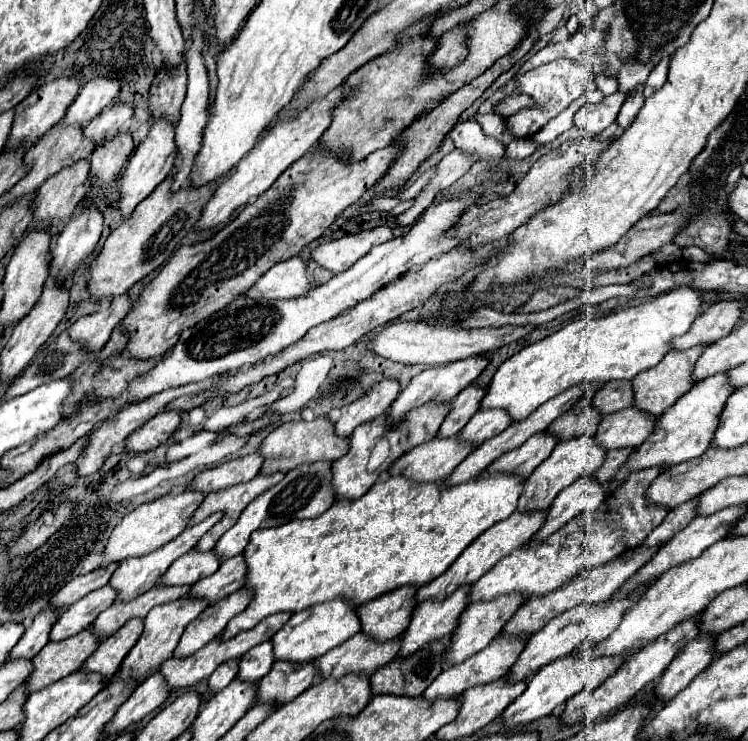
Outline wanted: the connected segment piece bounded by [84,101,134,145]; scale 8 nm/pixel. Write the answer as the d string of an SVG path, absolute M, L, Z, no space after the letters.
M112 101L110 109L104 109L98 117L94 117L94 121L90 121L90 125L86 125L84 135L98 145L104 139L114 137L118 129L124 129L126 123L132 119L132 113L132 105L118 105L118 101Z

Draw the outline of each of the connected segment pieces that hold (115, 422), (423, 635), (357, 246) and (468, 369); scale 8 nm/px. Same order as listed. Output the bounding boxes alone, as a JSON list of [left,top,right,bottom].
[[76,375,220,477],[398,585,470,657],[312,225,394,273],[388,355,488,423]]

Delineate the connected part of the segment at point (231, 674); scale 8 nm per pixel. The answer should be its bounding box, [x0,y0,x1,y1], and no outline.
[208,659,238,693]

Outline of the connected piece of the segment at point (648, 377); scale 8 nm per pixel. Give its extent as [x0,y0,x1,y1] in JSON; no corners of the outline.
[632,345,706,415]

